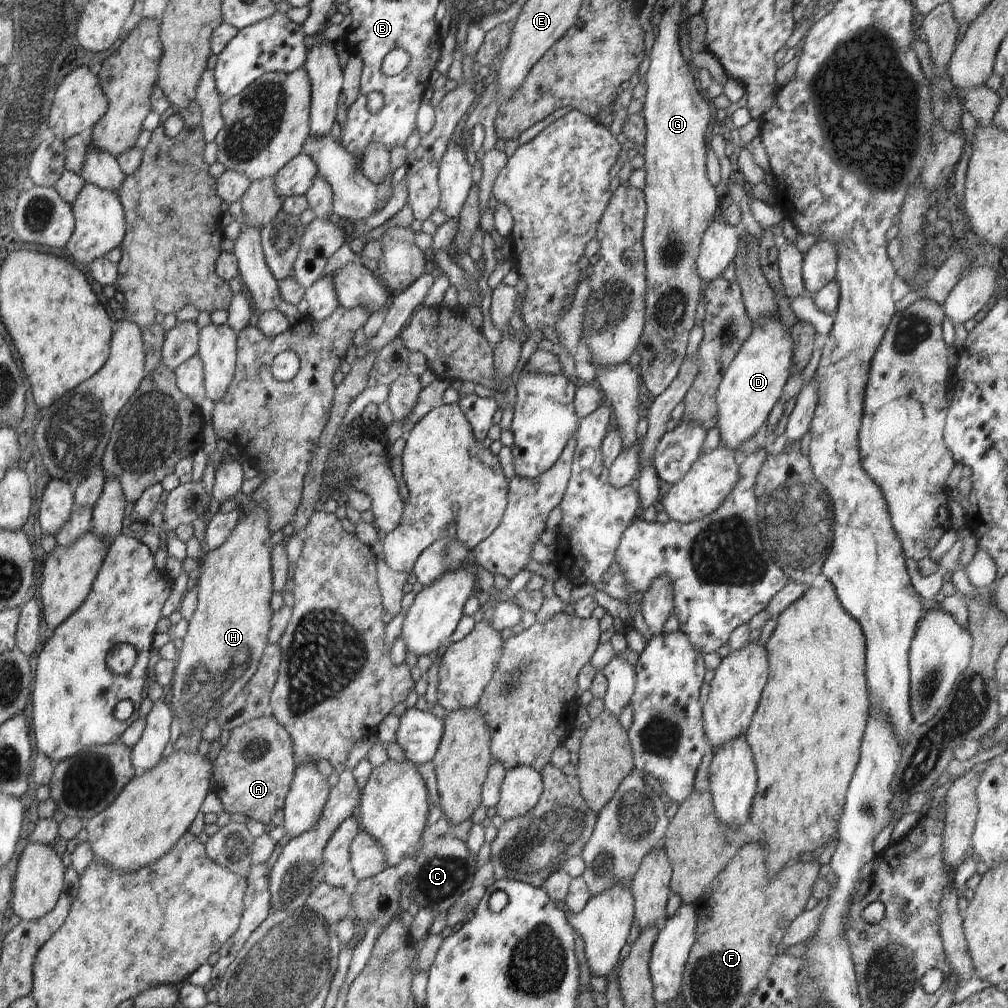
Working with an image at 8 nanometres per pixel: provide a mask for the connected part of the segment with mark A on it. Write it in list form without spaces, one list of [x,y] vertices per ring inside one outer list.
[[[272,715],[261,716],[230,731],[228,743],[213,761],[213,792],[220,798],[224,812],[240,812],[270,827],[272,816],[284,808],[297,765],[288,731]]]

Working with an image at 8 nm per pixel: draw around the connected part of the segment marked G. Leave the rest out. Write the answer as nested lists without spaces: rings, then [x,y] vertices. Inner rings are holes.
[[[681,3],[669,8],[663,15],[656,34],[652,53],[646,61],[645,76],[647,93],[643,105],[643,117],[647,133],[641,148],[645,160],[646,183],[644,194],[646,201],[645,223],[643,228],[643,249],[645,252],[646,282],[645,325],[635,351],[640,356],[636,368],[640,381],[652,396],[662,394],[676,378],[686,356],[688,334],[695,325],[696,306],[705,287],[697,271],[699,248],[705,230],[716,218],[718,197],[712,183],[706,176],[706,128],[710,122],[710,110],[707,100],[702,98],[699,86],[694,83],[692,65],[686,63],[680,52],[678,25],[681,18]]]

